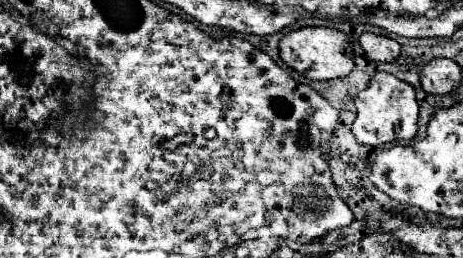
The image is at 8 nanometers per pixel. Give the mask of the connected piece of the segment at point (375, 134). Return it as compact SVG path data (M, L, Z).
M377 73L373 83L369 83L369 87L355 99L355 105L357 119L353 121L351 131L361 145L379 147L391 141L411 141L417 133L419 105L415 99L415 89L391 73Z

